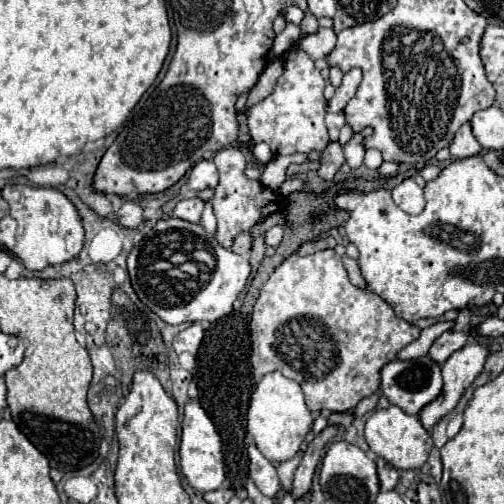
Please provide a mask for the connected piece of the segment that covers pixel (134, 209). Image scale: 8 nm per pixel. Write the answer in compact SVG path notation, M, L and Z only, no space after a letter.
M126 200L122 208L116 212L116 216L118 216L118 224L126 228L136 228L142 222L142 208L134 200Z

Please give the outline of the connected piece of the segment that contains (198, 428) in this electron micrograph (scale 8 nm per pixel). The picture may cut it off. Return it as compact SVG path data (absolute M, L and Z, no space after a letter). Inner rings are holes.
M188 402L184 406L184 422L182 422L182 438L180 438L180 468L186 476L188 484L200 492L212 492L222 486L226 474L224 474L224 456L222 456L222 440L204 412L204 408L198 402Z

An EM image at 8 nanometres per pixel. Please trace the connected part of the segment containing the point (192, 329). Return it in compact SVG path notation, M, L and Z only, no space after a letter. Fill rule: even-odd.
M196 322L192 326L188 326L186 330L182 330L176 338L174 338L174 350L176 354L182 354L182 352L190 352L190 354L196 354L200 344L202 344L202 338L204 338L204 328Z

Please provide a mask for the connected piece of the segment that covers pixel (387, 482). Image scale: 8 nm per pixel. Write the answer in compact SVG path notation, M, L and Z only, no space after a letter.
M378 458L376 464L378 464L380 490L384 490L384 492L386 492L386 490L394 490L396 484L398 484L398 480L400 480L400 472L398 472L392 464L388 464L384 458Z

